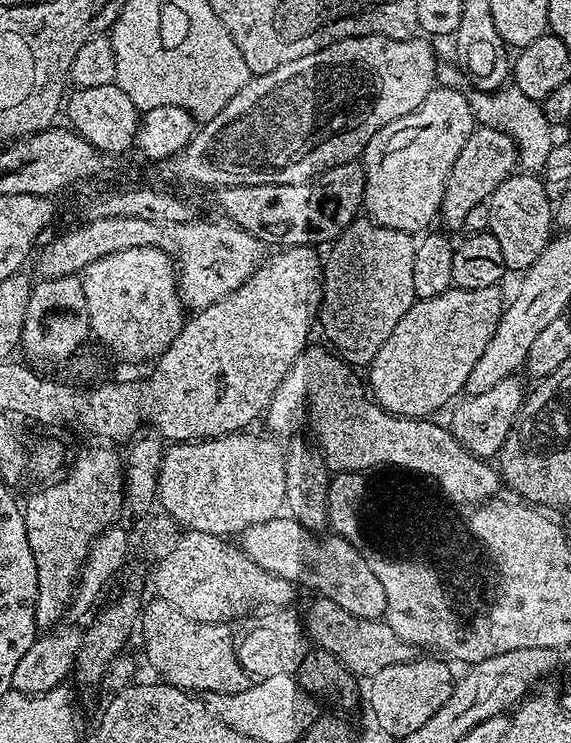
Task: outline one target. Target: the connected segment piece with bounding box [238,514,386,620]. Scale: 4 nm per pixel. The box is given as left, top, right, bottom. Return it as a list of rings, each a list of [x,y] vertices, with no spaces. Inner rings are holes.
[[[281,514],[248,527],[240,534],[238,544],[252,561],[267,572],[286,578],[294,586],[304,586],[317,595],[330,598],[355,617],[381,619],[386,596],[382,582],[373,572],[371,561],[365,559],[365,553],[351,541],[337,536],[326,537],[312,533],[296,519]]]

